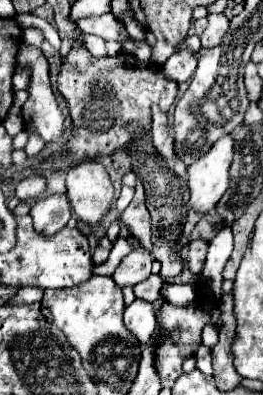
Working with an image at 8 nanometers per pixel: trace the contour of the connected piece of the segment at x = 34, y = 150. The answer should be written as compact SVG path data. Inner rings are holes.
M30 131L30 139L28 139L28 145L26 145L26 155L28 157L36 157L44 147L44 139L36 133L36 131Z

